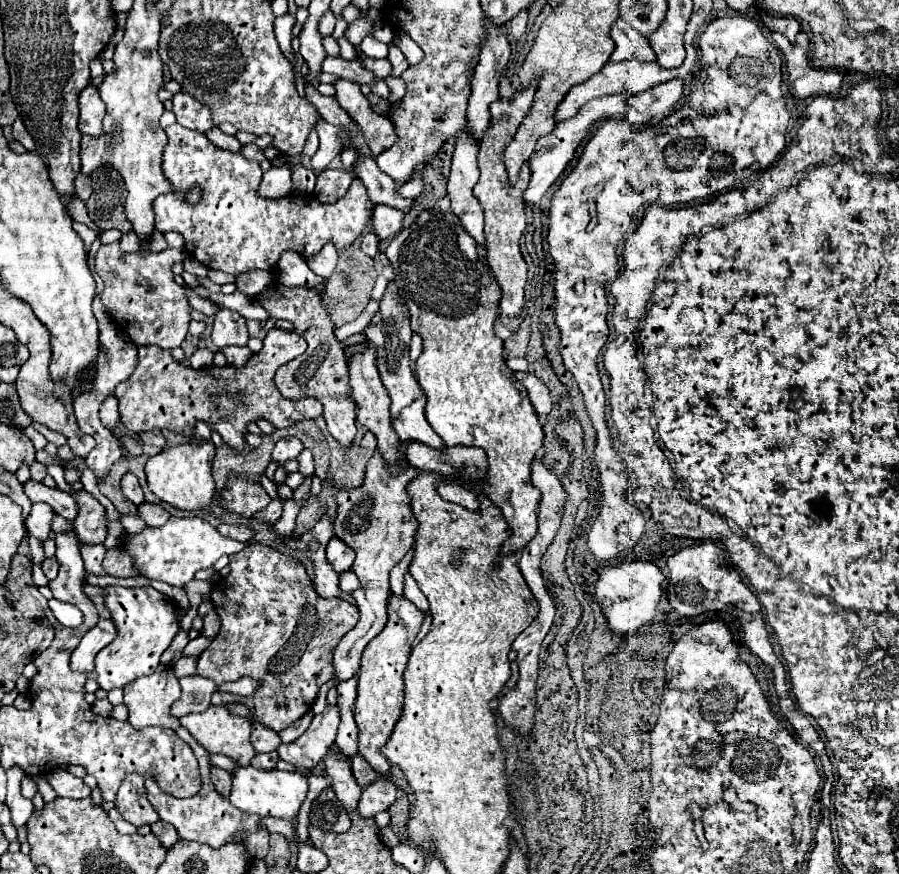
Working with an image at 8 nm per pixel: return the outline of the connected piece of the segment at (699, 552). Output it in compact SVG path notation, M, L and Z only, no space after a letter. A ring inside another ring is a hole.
M706 540L702 544L688 546L688 548L676 552L674 556L668 558L666 564L668 564L668 570L670 570L670 580L668 580L668 588L666 588L668 602L670 602L670 606L680 616L698 616L698 614L714 610L714 612L730 612L732 616L736 616L740 620L742 630L744 630L744 644L746 644L746 648L750 648L750 652L756 654L774 672L774 686L776 686L776 694L780 698L782 714L794 726L796 734L813 749L811 754L814 756L814 762L819 758L818 761L821 762L826 780L834 780L834 776L832 776L834 768L832 768L832 762L830 762L830 758L826 754L826 746L820 740L818 730L814 728L812 720L808 716L804 716L796 708L794 700L790 698L790 690L786 686L786 674L784 674L782 662L776 658L776 654L774 654L774 650L770 646L770 640L768 640L768 632L764 628L764 618L762 618L760 602L752 594L752 590L742 582L742 578L736 572L736 568L730 564L728 552L722 546Z

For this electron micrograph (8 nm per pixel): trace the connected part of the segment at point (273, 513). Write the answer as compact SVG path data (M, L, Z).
M272 500L262 512L256 512L254 516L258 520L264 520L264 522L276 522L280 518L280 514L282 514L282 502L280 500Z

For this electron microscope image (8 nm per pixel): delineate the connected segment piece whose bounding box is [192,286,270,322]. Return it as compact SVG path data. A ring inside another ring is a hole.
M198 286L198 288L194 288L192 290L203 298L208 298L217 304L221 304L230 310L238 312L247 320L251 319L265 322L270 318L268 312L266 312L264 308L252 304L250 298L238 290L228 295L221 292L212 293L203 286Z

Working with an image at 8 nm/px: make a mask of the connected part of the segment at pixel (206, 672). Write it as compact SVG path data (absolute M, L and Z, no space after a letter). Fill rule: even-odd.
M266 544L246 546L242 552L236 552L236 556L230 556L230 574L214 584L210 598L222 620L222 628L218 636L210 642L210 646L198 656L196 664L198 674L204 678L212 678L216 686L238 680L242 676L260 680L260 688L254 696L246 698L216 690L216 694L212 694L212 704L228 704L228 702L246 704L250 710L254 710L256 718L264 726L276 732L288 728L290 724L300 720L306 712L310 712L310 706L314 704L320 686L334 678L334 666L332 666L334 650L338 642L344 638L344 634L358 624L360 616L358 610L338 598L326 600L318 596L304 564L286 556L278 548Z

